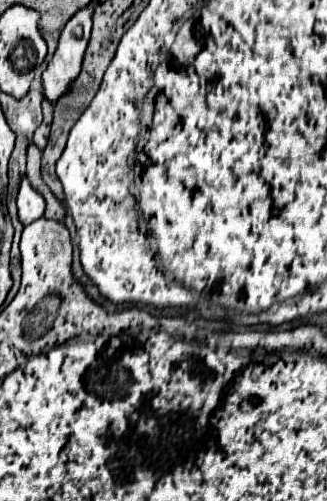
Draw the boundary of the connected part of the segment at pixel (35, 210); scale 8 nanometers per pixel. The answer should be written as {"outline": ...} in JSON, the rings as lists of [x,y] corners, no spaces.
{"outline":[[[23,177],[21,187],[19,187],[17,209],[19,209],[19,221],[23,225],[29,225],[35,219],[43,217],[43,211],[45,211],[45,199],[29,185],[27,177]]]}

